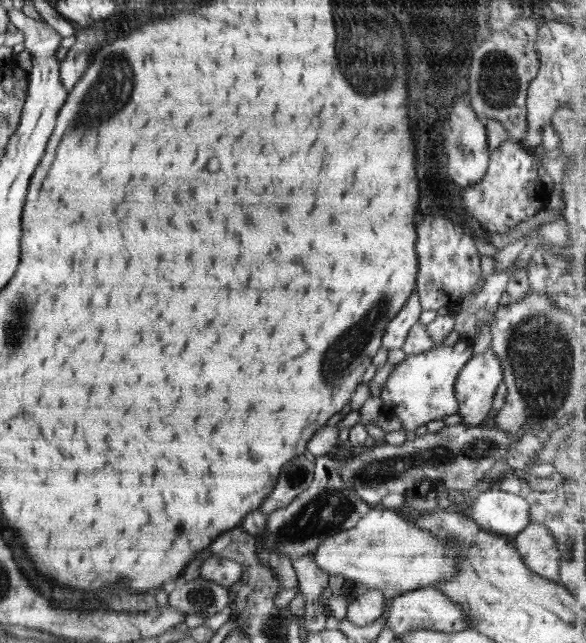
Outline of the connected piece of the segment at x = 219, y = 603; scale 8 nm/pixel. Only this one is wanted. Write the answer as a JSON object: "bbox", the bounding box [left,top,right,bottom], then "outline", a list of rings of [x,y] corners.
{"bbox":[168,579,229,618],"outline":[[[196,579],[179,582],[169,588],[168,605],[185,614],[196,614],[204,618],[218,614],[228,606],[229,590],[212,580]]]}

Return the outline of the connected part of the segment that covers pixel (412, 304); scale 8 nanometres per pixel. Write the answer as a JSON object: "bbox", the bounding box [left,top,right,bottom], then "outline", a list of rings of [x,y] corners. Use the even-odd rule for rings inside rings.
{"bbox":[382,290,421,351],"outline":[[[414,290],[400,312],[387,324],[385,335],[382,337],[382,346],[389,351],[401,349],[412,326],[418,322],[421,312],[419,294]]]}

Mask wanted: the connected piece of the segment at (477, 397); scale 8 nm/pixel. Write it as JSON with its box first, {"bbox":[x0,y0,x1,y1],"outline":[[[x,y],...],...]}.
{"bbox":[455,347,503,426],"outline":[[[489,347],[484,353],[473,355],[459,372],[455,393],[464,423],[478,426],[492,410],[492,400],[503,381],[500,359]]]}

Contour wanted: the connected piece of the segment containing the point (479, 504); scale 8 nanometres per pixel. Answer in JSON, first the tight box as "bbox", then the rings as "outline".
{"bbox":[471,488,530,536],"outline":[[[500,488],[479,493],[471,507],[477,526],[498,536],[516,536],[530,522],[528,501]]]}

